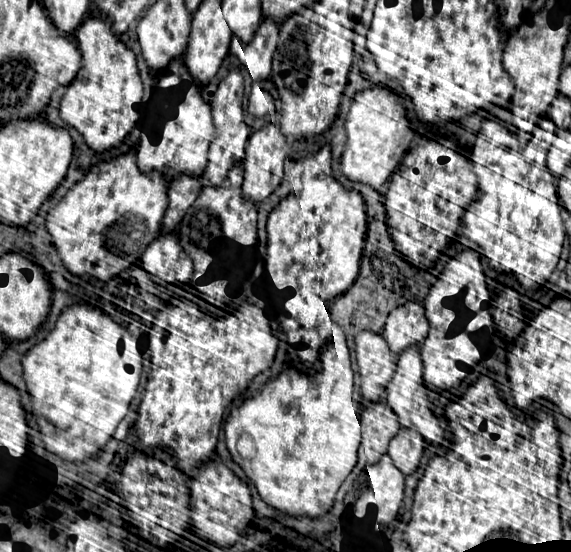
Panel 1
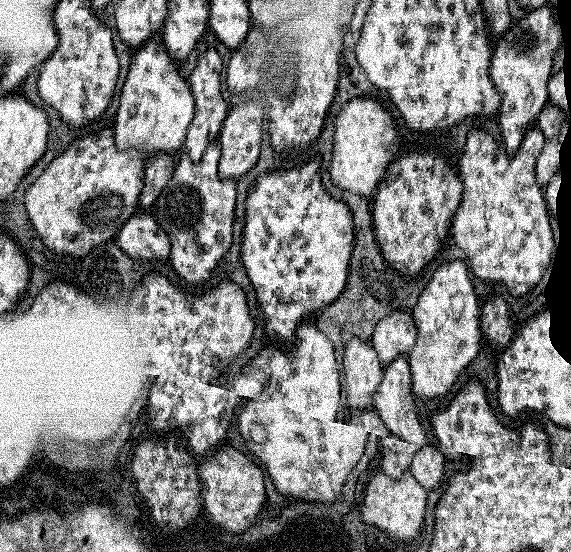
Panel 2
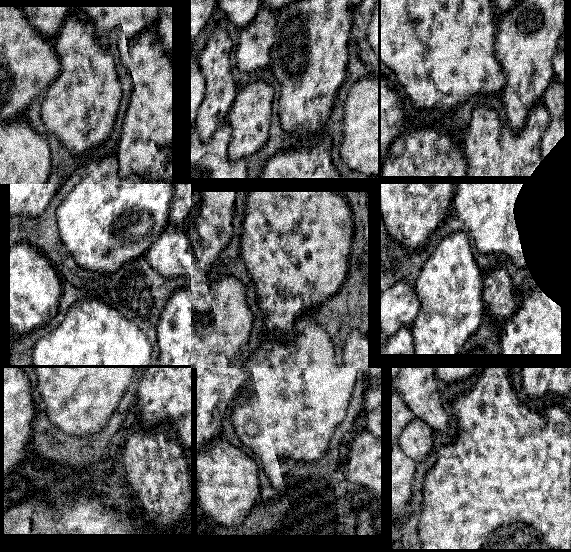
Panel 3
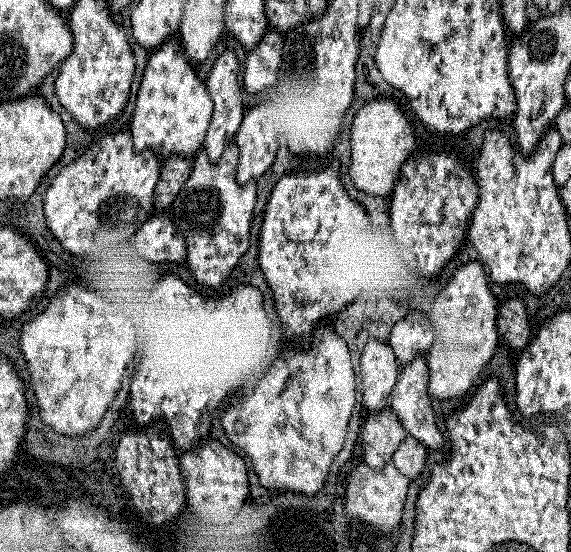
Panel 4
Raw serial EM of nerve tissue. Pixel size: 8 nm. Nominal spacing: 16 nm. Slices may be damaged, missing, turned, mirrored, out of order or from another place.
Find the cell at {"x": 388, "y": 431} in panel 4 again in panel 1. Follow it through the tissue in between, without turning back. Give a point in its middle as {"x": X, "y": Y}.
{"x": 379, "y": 423}

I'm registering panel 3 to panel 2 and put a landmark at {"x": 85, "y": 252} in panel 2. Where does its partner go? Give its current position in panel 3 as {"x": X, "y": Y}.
{"x": 116, "y": 269}

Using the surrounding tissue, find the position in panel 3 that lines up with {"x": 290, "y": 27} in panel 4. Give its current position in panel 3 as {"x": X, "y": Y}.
{"x": 283, "y": 4}

